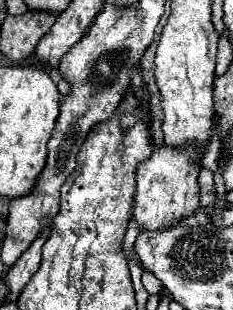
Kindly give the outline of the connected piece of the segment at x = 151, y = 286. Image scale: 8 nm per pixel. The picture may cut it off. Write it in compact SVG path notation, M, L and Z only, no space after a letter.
M144 270L142 274L142 284L148 290L148 294L160 294L162 292L162 282L154 278L154 274L150 274L148 270Z

